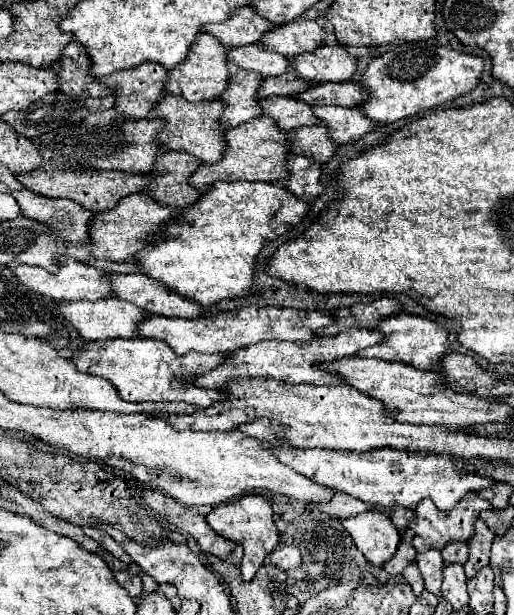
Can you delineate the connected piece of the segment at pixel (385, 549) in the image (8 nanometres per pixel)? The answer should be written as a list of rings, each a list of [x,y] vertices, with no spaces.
[[[370,509],[358,517],[342,519],[340,523],[352,535],[356,547],[364,553],[364,557],[376,567],[388,561],[400,543],[400,533],[382,511]]]

